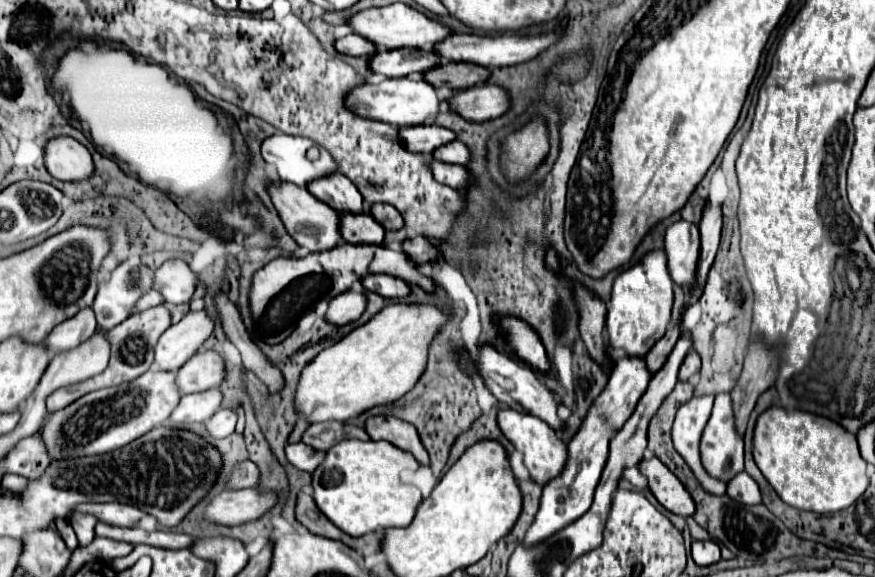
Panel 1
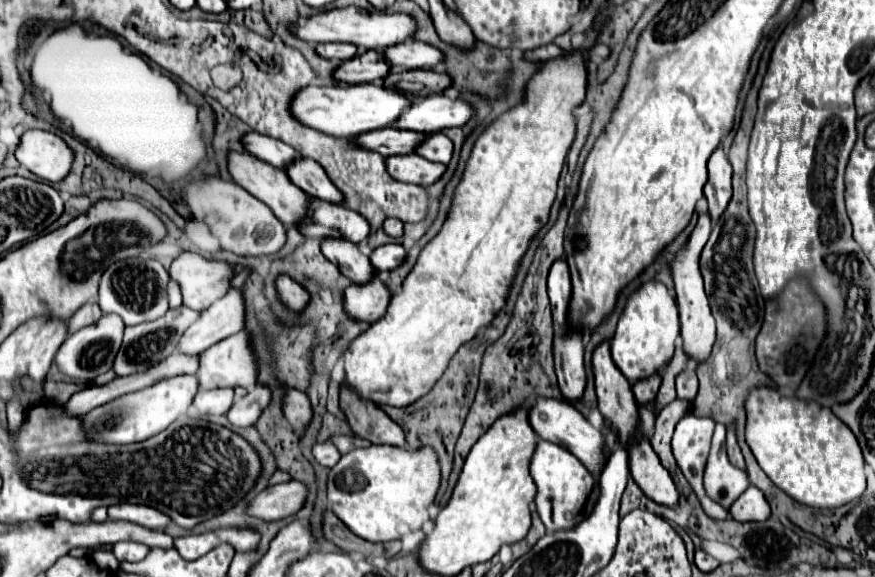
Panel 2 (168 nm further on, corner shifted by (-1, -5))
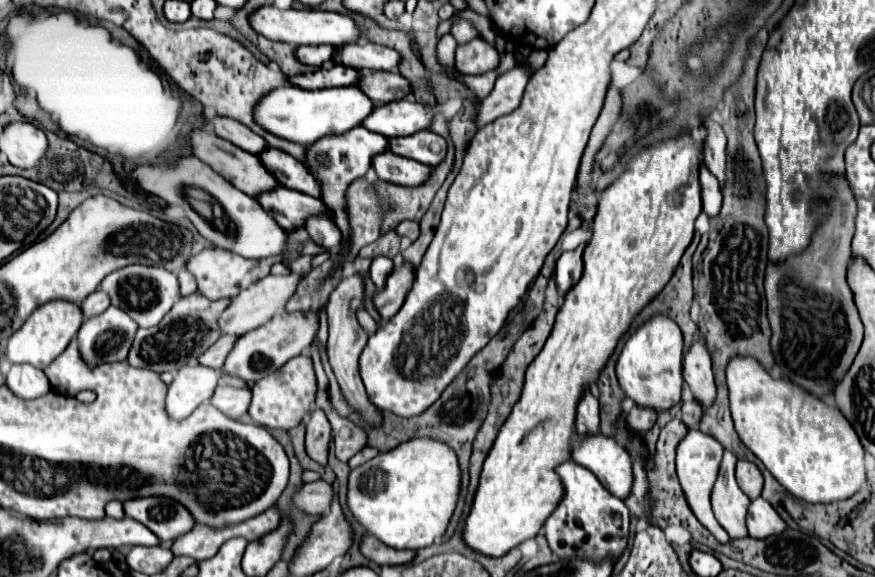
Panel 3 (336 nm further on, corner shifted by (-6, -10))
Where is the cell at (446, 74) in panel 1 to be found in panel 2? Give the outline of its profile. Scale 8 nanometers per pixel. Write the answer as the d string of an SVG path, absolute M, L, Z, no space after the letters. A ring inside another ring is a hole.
M411 69L411 71L401 71L401 73L391 73L387 79L383 79L383 87L395 87L399 81L417 81L423 85L423 89L417 93L421 97L431 95L431 93L443 93L449 85L451 79L445 73L439 71L427 71L427 69Z

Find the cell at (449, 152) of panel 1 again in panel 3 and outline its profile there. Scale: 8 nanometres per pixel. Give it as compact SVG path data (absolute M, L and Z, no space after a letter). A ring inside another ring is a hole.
M430 130L416 132L406 138L390 138L390 144L392 144L390 152L400 154L404 158L412 158L428 166L438 166L446 158L446 150L448 150L446 138Z

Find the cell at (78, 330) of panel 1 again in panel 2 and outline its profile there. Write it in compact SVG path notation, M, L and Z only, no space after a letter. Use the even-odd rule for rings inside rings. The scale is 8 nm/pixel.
M91 301L91 303L85 303L83 307L79 307L79 311L75 311L75 315L69 319L69 333L75 333L77 329L85 327L85 325L91 325L99 319L101 309L97 305L97 301Z

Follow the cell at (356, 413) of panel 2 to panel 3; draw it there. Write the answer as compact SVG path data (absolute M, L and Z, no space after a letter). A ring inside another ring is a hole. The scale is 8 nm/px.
M352 274L348 278L342 278L340 284L334 288L334 292L330 294L330 300L326 304L328 308L328 326L330 326L330 336L328 336L328 360L330 366L334 370L334 376L340 384L342 396L346 398L346 402L350 404L350 408L354 408L354 412L358 412L362 416L362 420L376 428L382 424L382 412L370 402L366 388L362 384L362 378L358 374L358 356L366 346L366 332L362 330L362 326L356 320L356 310L362 306L362 292L364 292L364 284L362 278L358 274Z

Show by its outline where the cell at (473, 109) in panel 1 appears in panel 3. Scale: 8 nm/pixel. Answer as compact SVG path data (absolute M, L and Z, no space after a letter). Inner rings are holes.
M396 100L376 106L374 116L368 116L364 126L376 134L398 138L412 136L412 132L428 130L434 120L434 110L428 104Z

